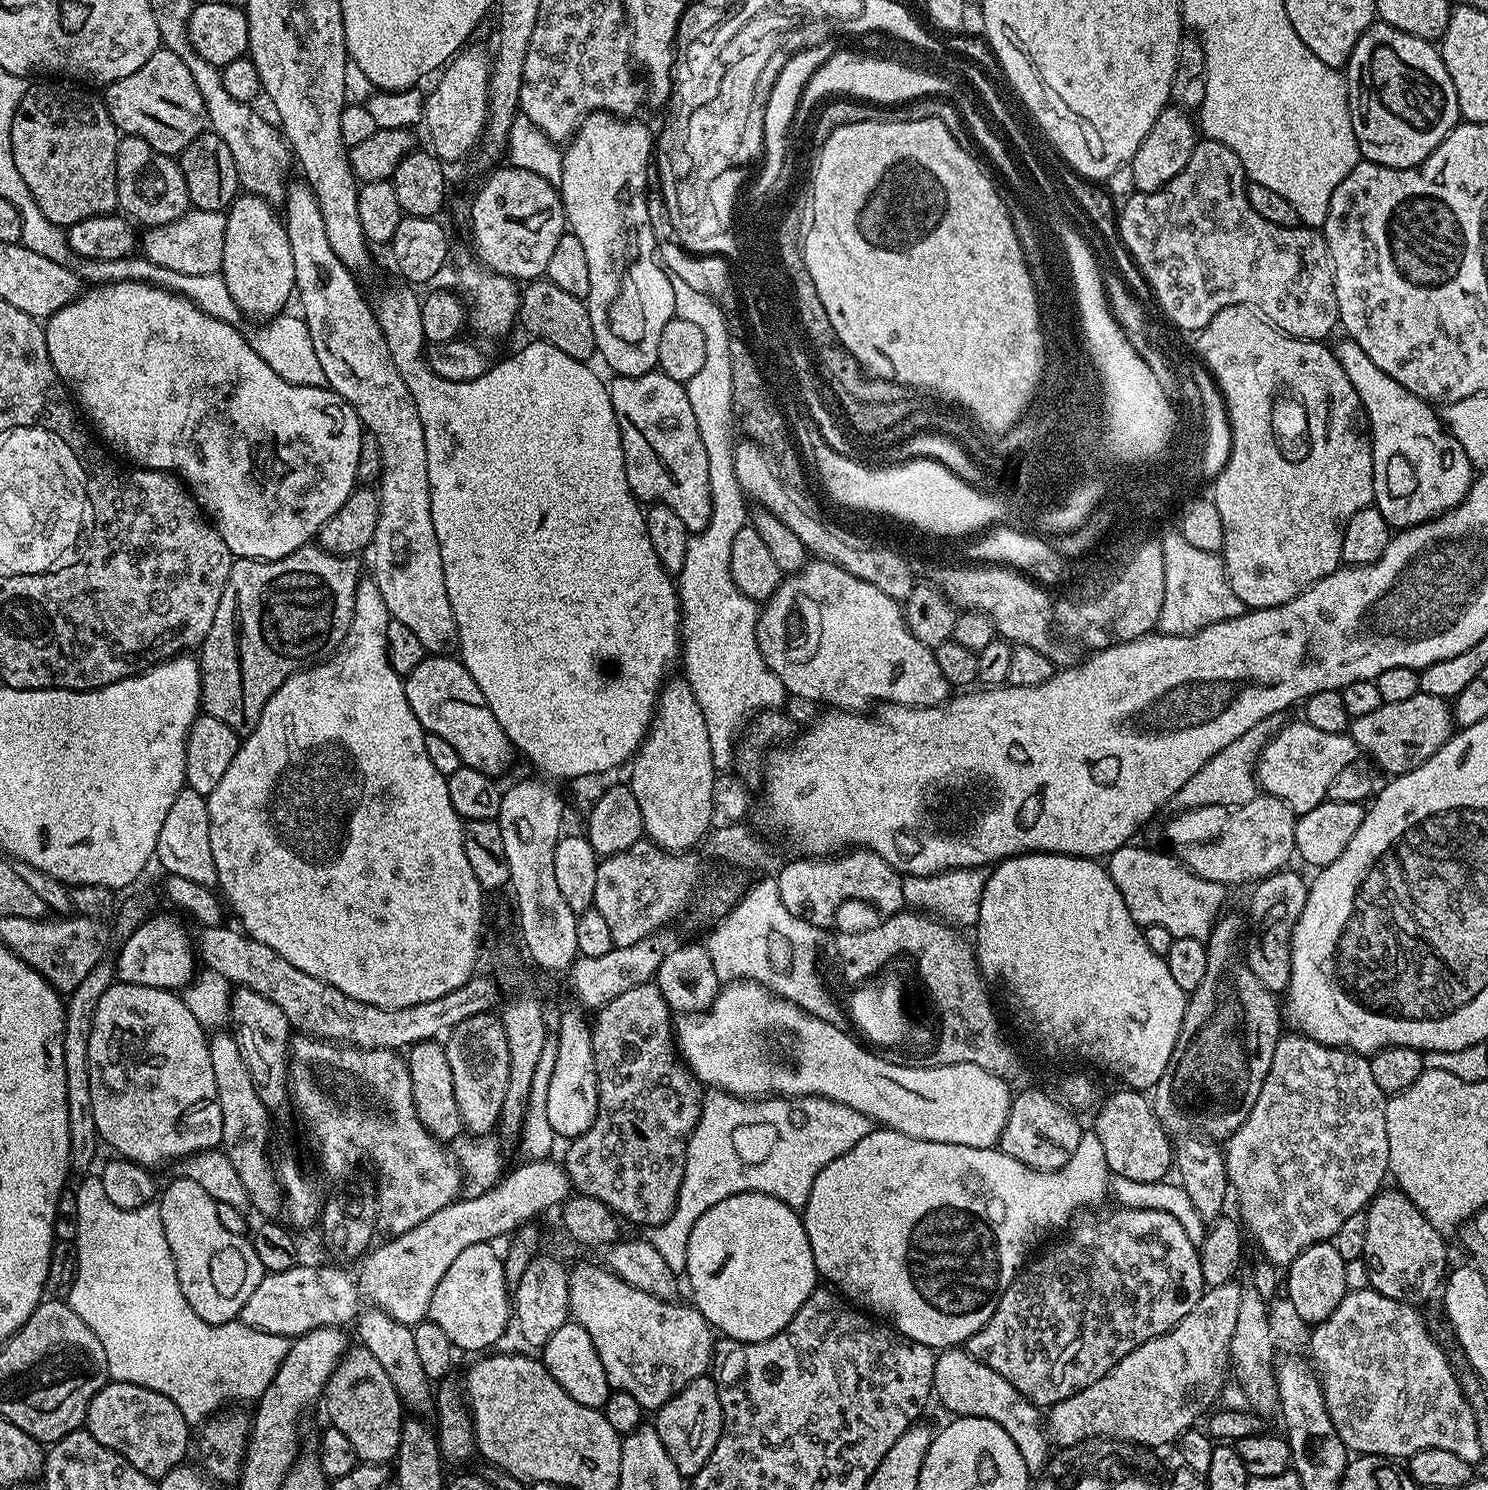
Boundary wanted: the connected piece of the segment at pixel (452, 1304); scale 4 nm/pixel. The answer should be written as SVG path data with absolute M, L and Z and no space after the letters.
M491 1243L466 1246L458 1258L454 1258L450 1270L442 1274L442 1282L430 1298L428 1319L441 1330L446 1330L453 1348L464 1352L480 1352L496 1344L510 1328L510 1285L504 1273L501 1253L495 1252Z

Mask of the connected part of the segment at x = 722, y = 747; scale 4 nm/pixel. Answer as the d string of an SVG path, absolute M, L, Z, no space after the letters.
M668 272L670 278L670 286L674 286L674 306L676 307L676 315L686 318L690 322L694 322L694 326L698 326L698 330L702 330L702 342L706 345L706 359L702 362L702 370L698 370L698 374L694 374L694 378L690 378L686 382L688 397L690 398L690 407L694 409L694 418L698 422L698 435L702 438L702 447L706 449L706 463L710 466L710 498L712 499L712 509L710 510L710 522L706 522L706 526L701 532L689 535L688 545L686 546L686 562L682 562L682 570L678 573L678 591L680 593L680 631L682 633L682 664L684 660L683 679L687 680L690 690L694 690L694 698L698 698L698 706L702 706L702 718L706 718L706 734L710 734L710 754L714 758L717 769L726 770L732 768L732 758L736 751L736 742L740 739L746 725L751 721L757 712L763 712L765 708L779 709L783 705L786 697L784 684L778 678L778 674L774 674L774 670L770 670L770 666L766 666L766 662L760 653L758 646L758 638L756 637L756 623L760 620L761 609L758 607L757 601L746 598L746 594L742 594L742 590L738 590L738 586L734 586L734 578L730 574L730 549L734 544L734 537L738 534L738 530L742 530L750 520L750 504L746 499L742 486L738 482L738 474L734 470L734 450L736 449L736 441L738 434L732 430L734 428L734 413L732 410L731 395L733 387L731 385L731 366L730 366L730 336L727 328L727 315L725 310L719 308L717 301L711 296L702 294L698 290L694 290L689 284L680 277L679 274Z

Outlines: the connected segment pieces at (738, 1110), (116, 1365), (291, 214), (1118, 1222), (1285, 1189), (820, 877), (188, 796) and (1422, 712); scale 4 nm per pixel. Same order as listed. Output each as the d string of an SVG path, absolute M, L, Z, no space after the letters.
M709 1091L700 1108L700 1121L684 1150L684 1177L674 1214L656 1228L647 1229L646 1238L662 1254L670 1270L683 1273L690 1230L710 1206L718 1206L718 1202L734 1194L761 1192L802 1210L821 1170L846 1150L858 1146L873 1130L873 1121L858 1114L858 1110L821 1096L759 1101Z
M88 1175L92 1176L74 1188L78 1206L74 1241L78 1270L66 1303L78 1318L82 1318L82 1322L86 1322L86 1326L90 1326L90 1330L94 1330L94 1338L102 1342L108 1374L111 1376L116 1372L112 1380L143 1388L152 1384L150 1390L170 1398L170 1402L182 1410L182 1418L186 1418L189 1426L203 1425L225 1406L235 1405L232 1404L235 1400L259 1400L274 1374L278 1374L282 1358L286 1358L289 1337L266 1334L239 1322L202 1322L202 1318L190 1310L190 1302L186 1302L182 1286L178 1286L178 1274L170 1254L170 1242L166 1242L159 1207L151 1203L138 1210L121 1210L106 1198L99 1175Z
M307 181L293 182L285 187L282 218L294 257L295 295L298 300L300 296L300 304L304 307L302 319L310 330L314 354L318 354L318 363L326 373L327 387L331 388L339 399L341 396L356 411L356 416L365 424L363 427L366 431L378 438L378 450L382 458L378 481L380 514L370 545L370 579L378 586L382 602L386 602L388 607L389 617L408 627L421 640L425 653L444 654L449 651L451 644L453 647L457 643L456 623L454 610L450 606L450 594L446 594L446 574L442 574L442 550L438 550L438 534L434 534L434 518L430 510L430 474L426 470L424 417L418 414L418 406L414 406L414 398L410 398L406 382L402 382L402 374L398 374L398 366L394 366L392 351L390 346L386 346L384 328L378 326L375 307L364 301L364 296L352 277L355 276L353 269L346 267L330 247L316 195Z
M1116 1208L1105 1216L1087 1216L1080 1218L1085 1220L1077 1219L1067 1229L1069 1232L1065 1240L1058 1241L1045 1256L1037 1255L1016 1275L1008 1289L1001 1292L1000 1301L992 1317L966 1342L966 1351L969 1354L981 1360L986 1366L990 1366L994 1374L1002 1374L1002 1378L1006 1378L1006 1382L1010 1382L1014 1390L1018 1390L1031 1404L1037 1406L1057 1404L1086 1390L1086 1386L1094 1386L1094 1382L1098 1382L1111 1368L1118 1366L1118 1362L1122 1362L1122 1358L1126 1358L1130 1350L1138 1350L1138 1346L1150 1342L1150 1338L1158 1338L1166 1334L1178 1322L1182 1322L1182 1318L1186 1318L1186 1314L1190 1314L1190 1310L1198 1306L1206 1291L1197 1241L1195 1239L1192 1241L1191 1234L1184 1229L1183 1222L1174 1213L1163 1212L1160 1208Z
M1299 1034L1281 1035L1274 1050L1274 1062L1270 1062L1270 1070L1266 1074L1266 1082L1262 1082L1262 1094L1258 1094L1258 1102L1254 1102L1254 1110L1238 1126L1238 1130L1229 1136L1224 1148L1224 1161L1228 1171L1228 1182L1234 1193L1234 1200L1240 1203L1239 1219L1246 1225L1249 1237L1256 1239L1260 1248L1292 1248L1299 1250L1309 1248L1315 1244L1331 1241L1334 1234L1338 1234L1338 1226L1350 1218L1350 1214L1365 1211L1377 1192L1385 1187L1384 1176L1389 1175L1390 1169L1390 1138L1386 1138L1386 1093L1378 1090L1378 1082L1374 1082L1374 1074L1370 1070L1370 1059L1358 1052L1349 1052L1347 1048L1331 1048L1325 1044L1314 1042L1308 1036Z
M852 848L827 858L796 859L800 860L790 861L774 876L778 882L778 894L782 898L784 911L790 913L793 920L801 920L813 928L827 930L836 920L836 911L847 900L869 904L880 911L881 917L905 911L904 876L896 872L894 866L886 862L886 858L868 848Z
M185 786L174 798L174 806L166 814L166 822L162 822L162 830L156 843L155 863L164 867L163 871L177 875L192 882L212 886L216 884L216 867L214 854L210 854L210 814L208 801L193 788Z
M1419 690L1405 700L1389 699L1374 714L1362 714L1350 724L1352 740L1373 765L1388 772L1389 777L1401 776L1428 761L1454 735L1454 721L1449 701Z

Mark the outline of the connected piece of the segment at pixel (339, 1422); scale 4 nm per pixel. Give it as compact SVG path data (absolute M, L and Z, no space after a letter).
M362 1346L349 1347L340 1365L330 1374L324 1387L322 1405L328 1411L327 1423L342 1430L354 1446L354 1454L365 1464L388 1466L395 1461L400 1445L402 1405L400 1395L394 1390L394 1382L378 1363L378 1358Z

